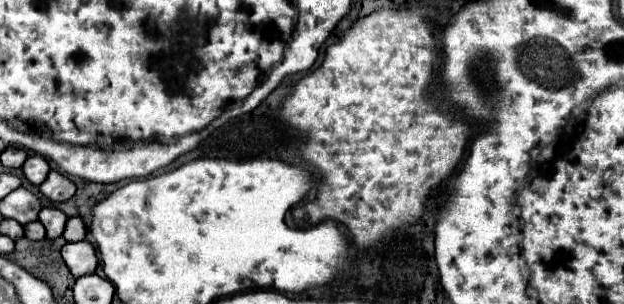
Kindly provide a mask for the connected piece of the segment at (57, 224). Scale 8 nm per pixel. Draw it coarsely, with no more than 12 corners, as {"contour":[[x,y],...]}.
{"contour":[[43,207],[39,221],[47,237],[63,235],[67,215],[55,207]]}

